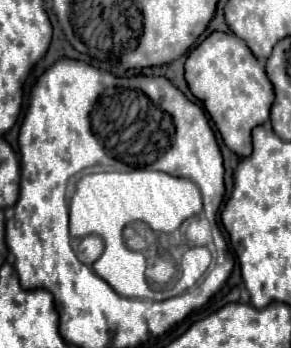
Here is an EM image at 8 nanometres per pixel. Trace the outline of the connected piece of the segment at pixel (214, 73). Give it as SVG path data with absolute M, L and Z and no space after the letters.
M213 31L207 35L185 61L185 81L189 91L195 97L201 97L223 143L239 157L247 157L251 153L251 129L269 119L275 93L263 65L253 57L245 41L231 31Z

